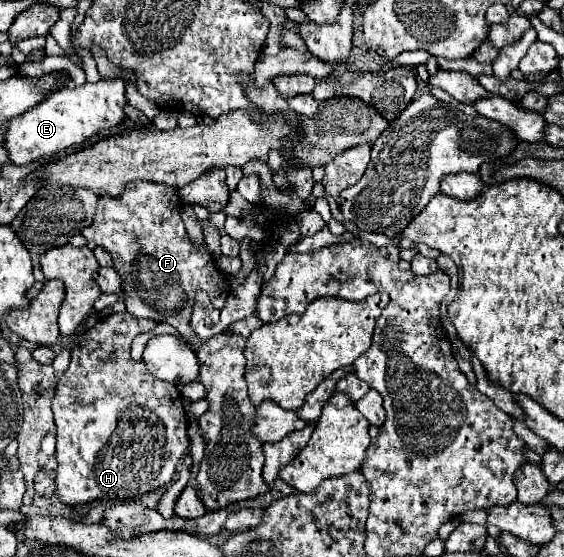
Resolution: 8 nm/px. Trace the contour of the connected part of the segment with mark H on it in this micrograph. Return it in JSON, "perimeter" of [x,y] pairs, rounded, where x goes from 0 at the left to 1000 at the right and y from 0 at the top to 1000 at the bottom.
{"perimeter":[[[202,562],[177,573],[156,591],[128,627],[128,648],[99,691],[92,720],[99,756],[99,889],[121,910],[152,907],[163,899],[238,899],[309,856],[319,820],[333,806],[333,749],[323,709],[312,691],[277,680],[252,648],[230,641],[230,619],[241,601],[277,587],[266,573],[245,573],[230,562]]]}

